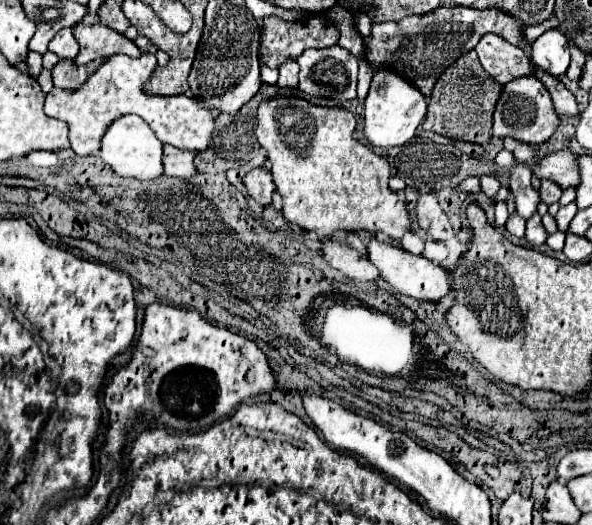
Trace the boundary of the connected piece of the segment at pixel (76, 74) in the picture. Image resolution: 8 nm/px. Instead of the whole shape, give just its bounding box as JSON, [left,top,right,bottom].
[52,58,102,90]

